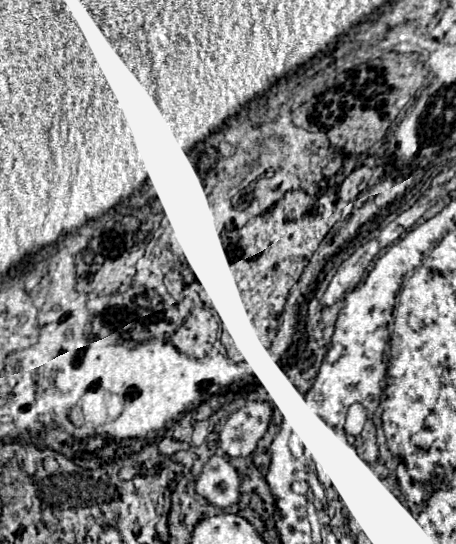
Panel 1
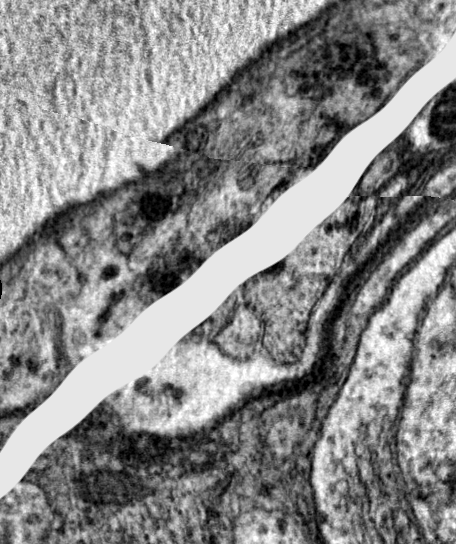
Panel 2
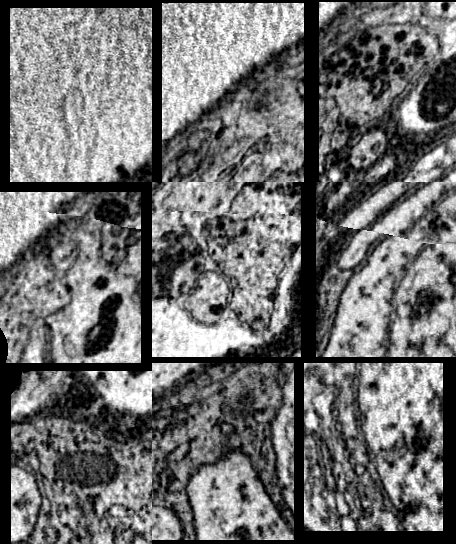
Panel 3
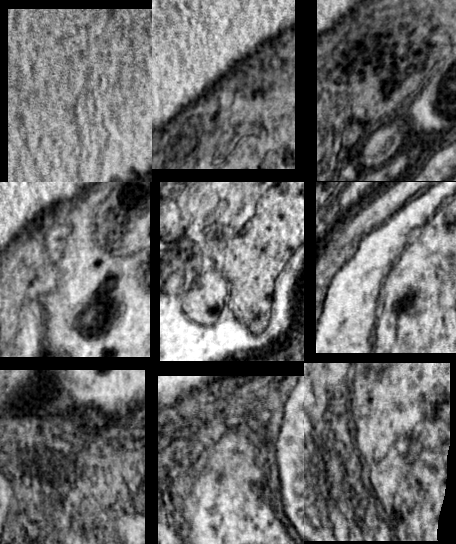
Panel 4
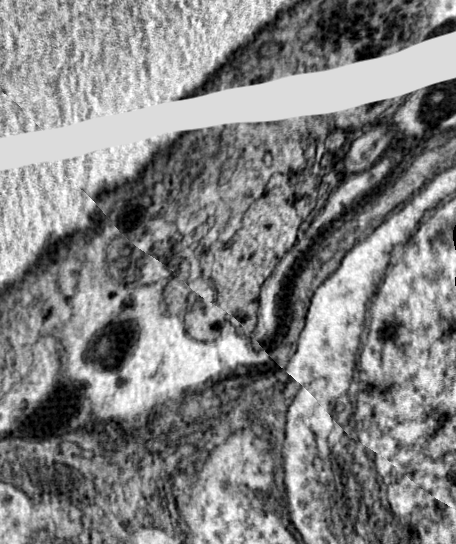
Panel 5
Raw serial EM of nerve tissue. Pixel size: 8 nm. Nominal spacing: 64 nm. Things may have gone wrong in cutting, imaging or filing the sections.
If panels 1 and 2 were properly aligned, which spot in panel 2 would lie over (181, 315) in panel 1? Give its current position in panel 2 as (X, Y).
(225, 317)

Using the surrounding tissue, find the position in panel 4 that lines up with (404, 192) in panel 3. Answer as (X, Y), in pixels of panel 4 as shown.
(418, 189)

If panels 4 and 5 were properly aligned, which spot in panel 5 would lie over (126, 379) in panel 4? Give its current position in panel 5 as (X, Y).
(145, 393)

